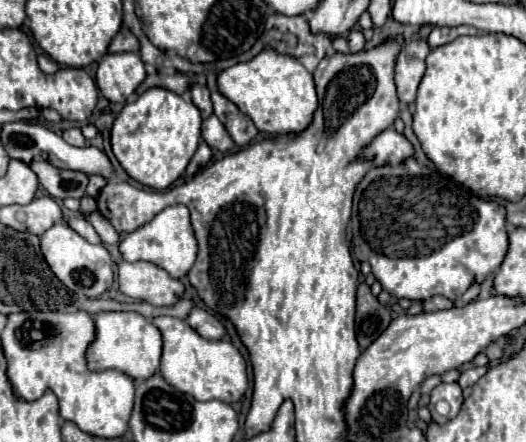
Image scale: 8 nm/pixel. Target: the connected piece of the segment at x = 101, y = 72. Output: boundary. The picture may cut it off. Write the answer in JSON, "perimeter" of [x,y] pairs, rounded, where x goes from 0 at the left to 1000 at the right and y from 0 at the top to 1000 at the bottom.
{"perimeter":[[[202,120],[183,161],[183,192],[213,233],[236,233],[274,183],[278,161],[262,120]]]}

